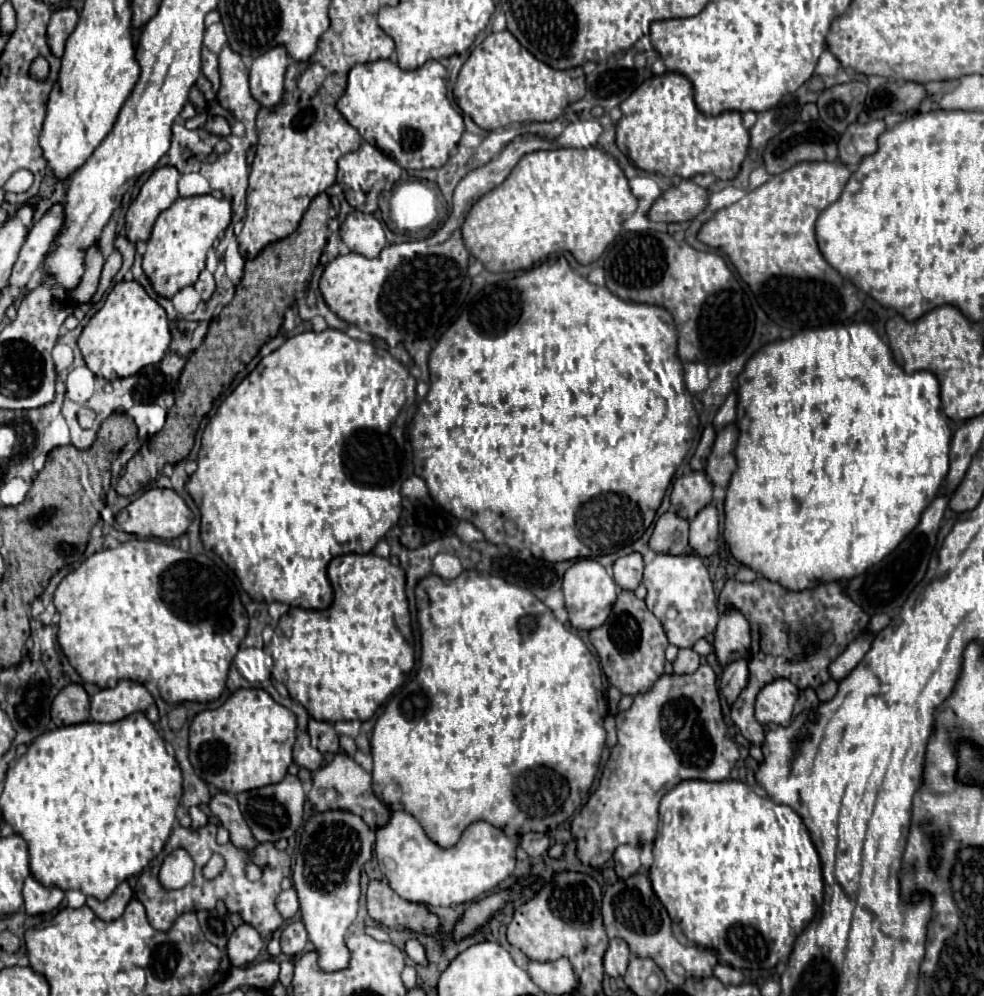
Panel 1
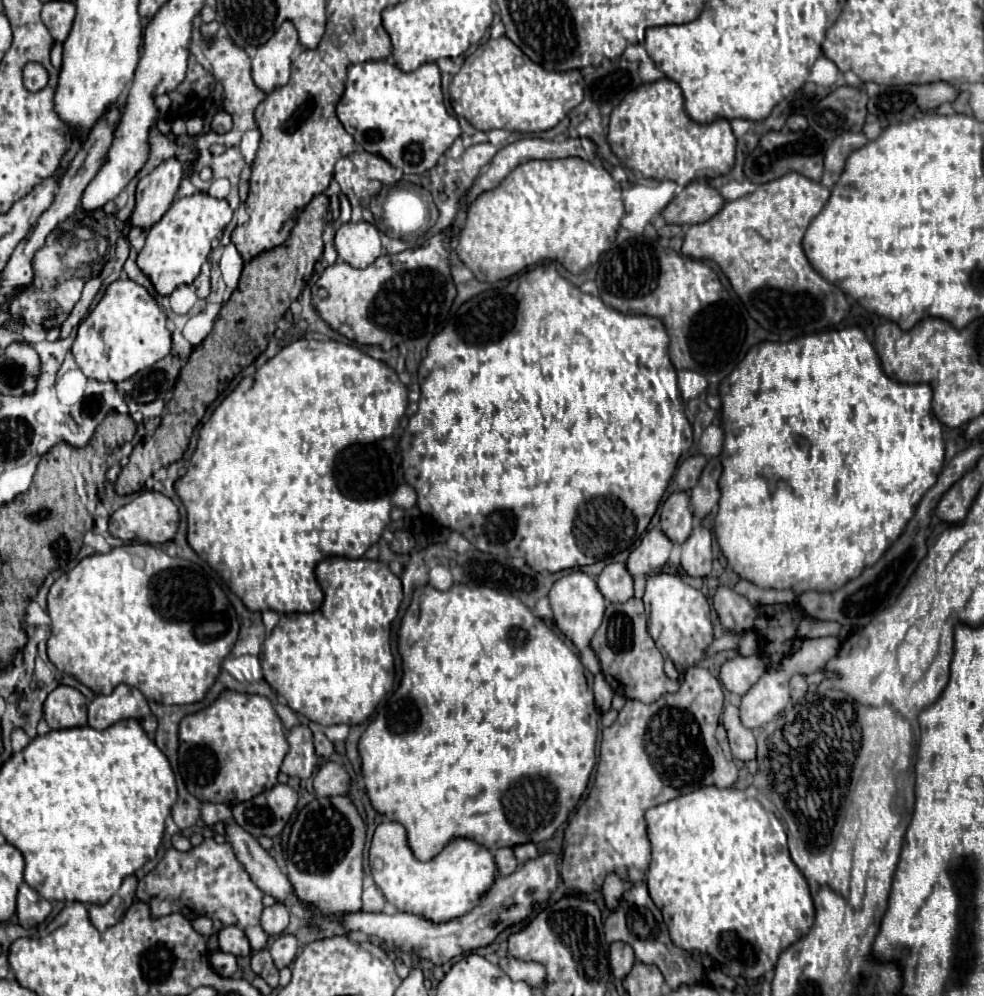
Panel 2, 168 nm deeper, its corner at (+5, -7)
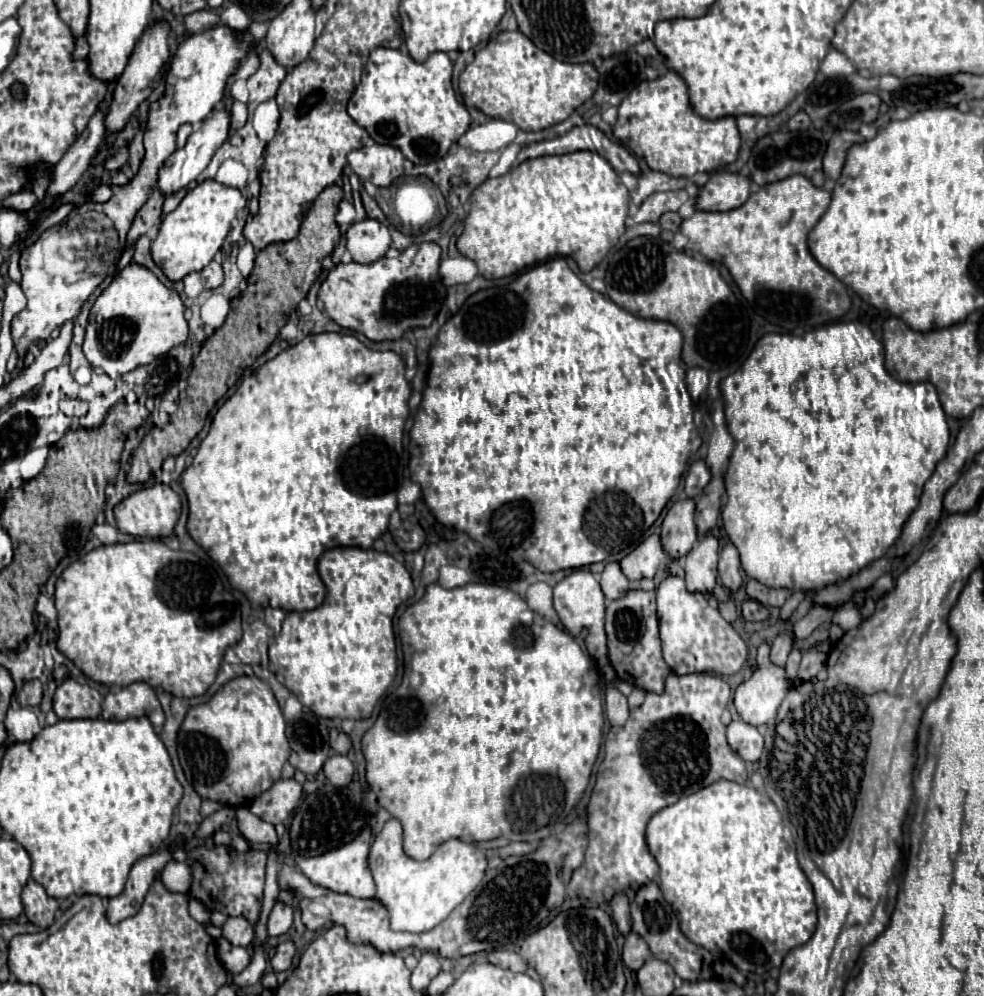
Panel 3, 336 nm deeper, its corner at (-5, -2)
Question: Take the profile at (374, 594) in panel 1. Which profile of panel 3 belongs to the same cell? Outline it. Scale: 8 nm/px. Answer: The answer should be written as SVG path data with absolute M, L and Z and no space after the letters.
M330 548L318 560L318 572L326 586L326 602L308 612L290 612L280 634L269 646L269 669L298 700L322 718L370 718L374 704L396 676L396 640L392 616L396 606L414 594L410 572L402 562L372 548Z

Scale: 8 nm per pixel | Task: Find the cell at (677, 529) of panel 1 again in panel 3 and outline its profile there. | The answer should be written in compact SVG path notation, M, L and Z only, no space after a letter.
M652 534L640 546L636 546L636 550L632 550L620 560L620 568L624 570L624 576L630 582L636 582L642 578L652 578L664 558L666 554L662 550L660 538Z

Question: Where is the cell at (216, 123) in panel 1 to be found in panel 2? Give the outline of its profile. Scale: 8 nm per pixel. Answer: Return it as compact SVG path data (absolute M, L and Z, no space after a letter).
M218 111L216 115L214 115L214 119L212 119L212 131L214 133L226 133L226 131L230 131L232 129L232 119L230 119L230 115L228 113L224 113L224 111Z

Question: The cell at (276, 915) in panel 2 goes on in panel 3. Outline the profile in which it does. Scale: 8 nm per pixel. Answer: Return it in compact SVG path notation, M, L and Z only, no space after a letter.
M276 902L270 912L270 918L268 918L268 936L276 938L276 936L286 934L292 926L292 916L294 916L294 912L290 906Z

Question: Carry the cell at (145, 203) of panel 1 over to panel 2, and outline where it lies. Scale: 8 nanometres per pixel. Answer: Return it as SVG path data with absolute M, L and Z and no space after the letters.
M168 159L160 163L152 173L140 179L136 187L136 207L130 215L130 225L148 231L170 209L180 177L184 173L182 163Z

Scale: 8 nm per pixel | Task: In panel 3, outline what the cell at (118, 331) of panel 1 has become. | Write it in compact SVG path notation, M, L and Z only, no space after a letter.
M130 264L120 270L112 284L96 298L86 326L84 356L110 378L118 378L136 366L150 364L160 354L186 342L188 324L184 310L184 302L176 290L166 288L146 266Z

